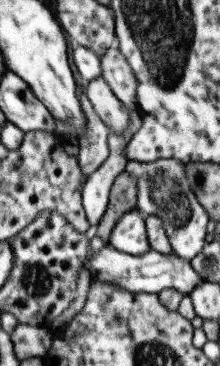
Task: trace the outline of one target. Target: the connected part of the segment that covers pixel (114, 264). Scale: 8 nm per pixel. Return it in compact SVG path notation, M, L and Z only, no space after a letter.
M105 245L99 253L91 259L90 265L86 266L90 272L90 283L105 283L126 289L129 293L159 293L161 290L171 288L180 291L187 296L199 283L203 281L189 261L179 258L174 253L163 255L153 249L141 256L121 253L111 245Z

